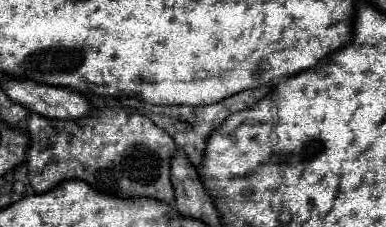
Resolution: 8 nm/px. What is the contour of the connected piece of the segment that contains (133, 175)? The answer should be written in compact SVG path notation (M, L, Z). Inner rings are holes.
M100 108L82 120L50 120L38 114L28 118L28 180L34 192L42 194L64 180L84 180L94 190L118 198L154 198L174 204L170 162L176 144L170 134L152 120L126 114L116 108Z

